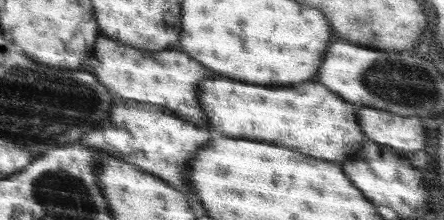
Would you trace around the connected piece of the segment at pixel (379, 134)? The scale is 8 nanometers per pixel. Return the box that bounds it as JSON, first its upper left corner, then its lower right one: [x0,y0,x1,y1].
[358,107,427,154]

